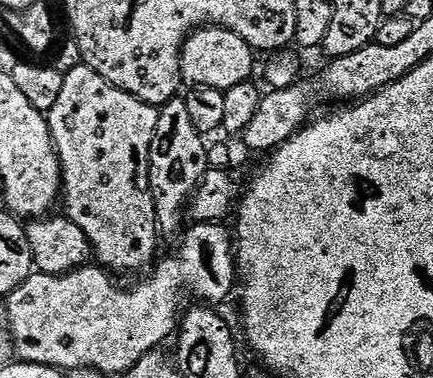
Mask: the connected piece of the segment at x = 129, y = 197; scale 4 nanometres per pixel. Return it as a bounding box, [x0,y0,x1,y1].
[46,62,160,273]

